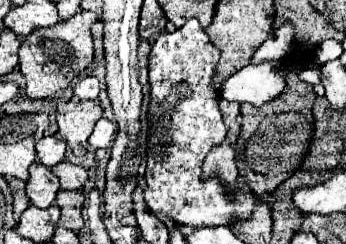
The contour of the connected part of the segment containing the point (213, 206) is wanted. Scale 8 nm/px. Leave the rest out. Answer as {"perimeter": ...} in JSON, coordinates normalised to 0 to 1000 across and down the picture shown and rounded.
{"perimeter":[[[555,74],[509,131],[480,131],[451,156],[428,230],[434,426],[428,426],[428,680],[416,820],[434,877],[468,910],[549,918],[566,934],[671,918],[694,893],[723,893],[746,803],[676,787],[665,828],[653,779],[618,738],[584,746],[584,664],[595,631],[647,582],[653,516],[630,443],[636,377],[613,352],[636,205],[601,172],[601,139]]]}

